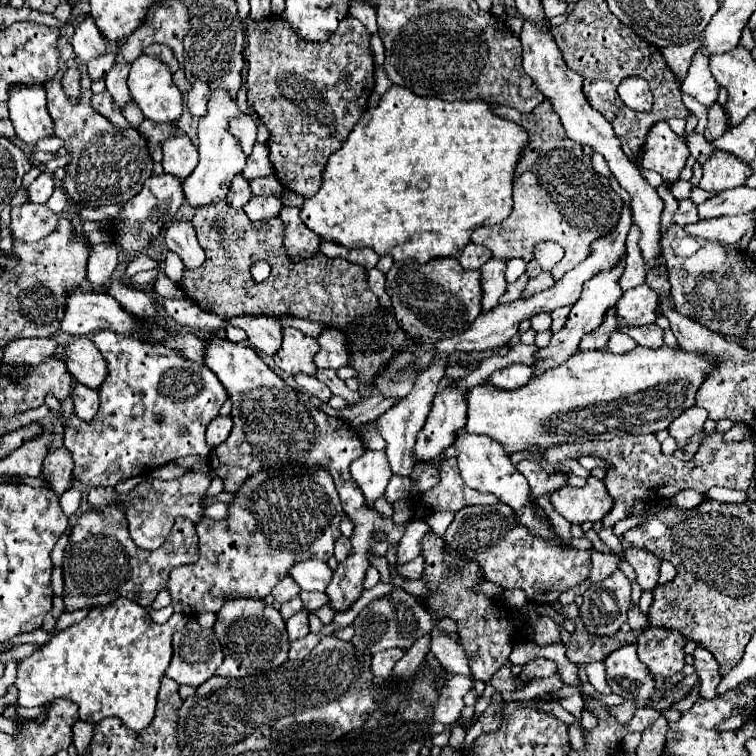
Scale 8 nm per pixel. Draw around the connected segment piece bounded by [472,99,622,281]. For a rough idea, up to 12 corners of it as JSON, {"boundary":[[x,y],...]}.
{"boundary":[[548,99],[492,107],[528,145],[512,215],[476,229],[494,257],[560,243],[558,281],[616,227],[622,199],[564,135]]}

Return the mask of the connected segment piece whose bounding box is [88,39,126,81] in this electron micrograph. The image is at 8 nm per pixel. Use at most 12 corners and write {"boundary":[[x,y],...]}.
{"boundary":[[116,44],[116,50],[91,60],[88,65],[92,81],[103,79],[112,68],[120,47]]}

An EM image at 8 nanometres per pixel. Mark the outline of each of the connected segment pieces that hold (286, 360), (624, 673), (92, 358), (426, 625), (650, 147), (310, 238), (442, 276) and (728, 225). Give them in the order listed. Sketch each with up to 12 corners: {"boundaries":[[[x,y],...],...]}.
{"boundaries":[[[284,327],[274,363],[288,375],[314,375],[316,341]],[[636,643],[606,657],[612,693],[644,705],[654,677],[640,663]],[[86,337],[66,347],[66,367],[78,383],[100,389],[106,359]],[[392,591],[368,603],[352,623],[352,645],[376,655],[410,649],[436,621],[422,603]],[[666,121],[646,137],[642,163],[674,183],[690,151]],[[282,207],[290,263],[310,259],[320,237],[300,223],[298,207]],[[458,259],[394,263],[396,321],[424,341],[464,333],[482,311],[480,271]],[[752,215],[706,219],[684,227],[692,237],[748,247]]]}

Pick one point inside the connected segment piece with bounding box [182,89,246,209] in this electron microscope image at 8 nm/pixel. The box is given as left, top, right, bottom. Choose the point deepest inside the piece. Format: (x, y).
(221, 158)

